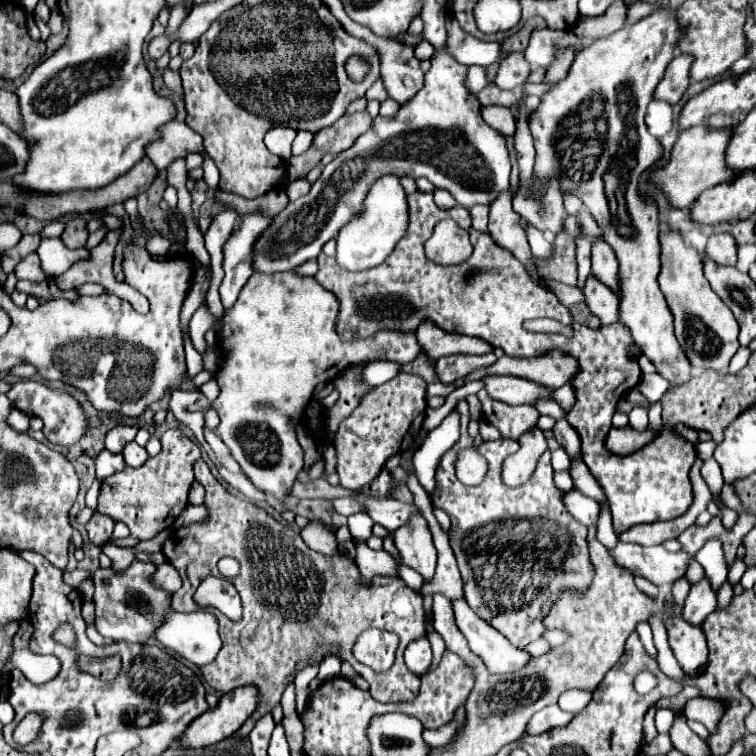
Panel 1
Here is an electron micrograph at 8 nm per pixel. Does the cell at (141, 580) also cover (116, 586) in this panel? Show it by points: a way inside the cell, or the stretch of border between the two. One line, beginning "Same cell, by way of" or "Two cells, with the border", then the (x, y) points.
Same cell, by way of (129, 581)

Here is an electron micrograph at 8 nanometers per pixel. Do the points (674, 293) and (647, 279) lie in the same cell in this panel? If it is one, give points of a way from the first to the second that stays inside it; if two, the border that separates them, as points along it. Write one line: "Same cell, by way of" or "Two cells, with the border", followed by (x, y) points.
Two cells, with the border (660, 232), (661, 272), (658, 276), (658, 284), (674, 317), (674, 330), (677, 341), (681, 344), (692, 367)

